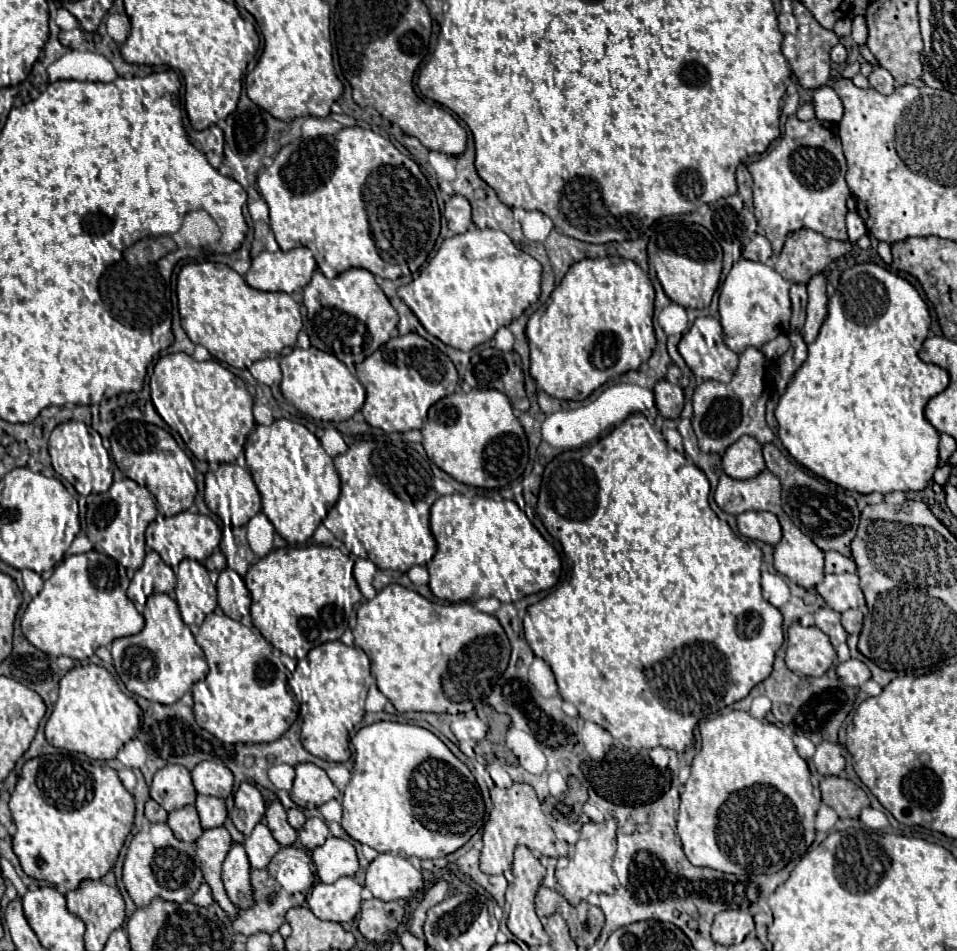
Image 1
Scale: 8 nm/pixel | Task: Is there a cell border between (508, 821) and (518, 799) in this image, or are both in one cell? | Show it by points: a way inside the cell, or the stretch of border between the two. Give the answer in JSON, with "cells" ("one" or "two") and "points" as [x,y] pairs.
{"cells":"one","points":[[520,812]]}

